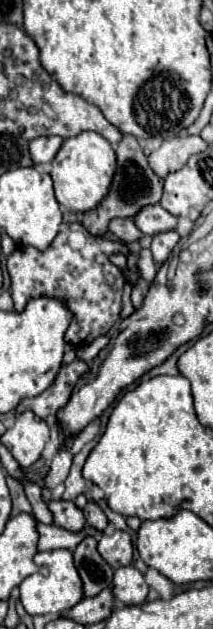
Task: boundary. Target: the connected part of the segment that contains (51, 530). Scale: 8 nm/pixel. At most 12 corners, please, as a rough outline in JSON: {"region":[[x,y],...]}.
{"region":[[37,521],[37,551],[75,549],[83,535],[79,533],[63,531],[55,525]]}

